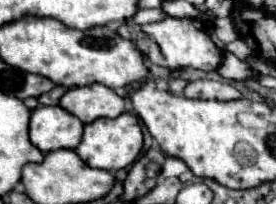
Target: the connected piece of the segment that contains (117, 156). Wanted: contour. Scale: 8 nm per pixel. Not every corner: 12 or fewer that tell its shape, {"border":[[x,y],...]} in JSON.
{"border":[[130,112],[84,126],[76,154],[116,172],[142,150]]}

